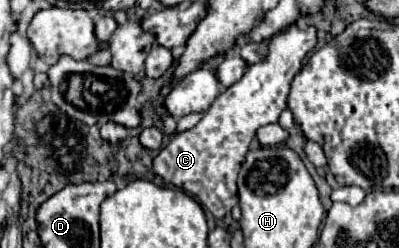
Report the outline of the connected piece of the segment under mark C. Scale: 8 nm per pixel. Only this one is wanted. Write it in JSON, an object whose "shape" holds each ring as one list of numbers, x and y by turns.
{"shape":[[292,26,288,32,274,36,268,42,268,58,260,64,254,64,246,70,242,80,238,80,234,86,226,88,214,104,208,108,206,116,190,130,174,136,166,148,160,150,160,154,154,158,154,172,162,176,166,182,174,184,176,188,192,194,208,212,212,212,214,218,224,218,236,204,238,204,238,188,236,188,236,176,242,166,244,154,248,152,248,146,260,126,278,122,280,112,286,108,286,98,290,90,290,82,302,68,304,56,316,46,316,30,300,30,298,26]]}

